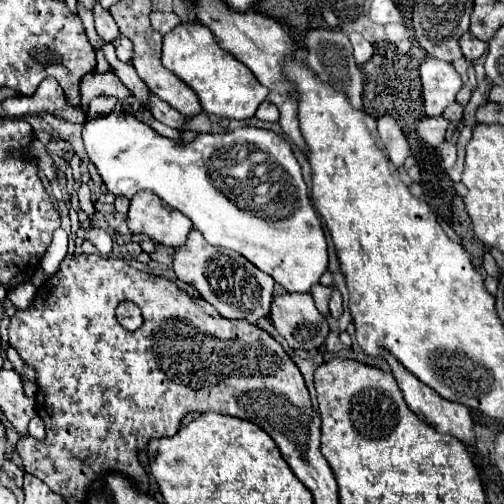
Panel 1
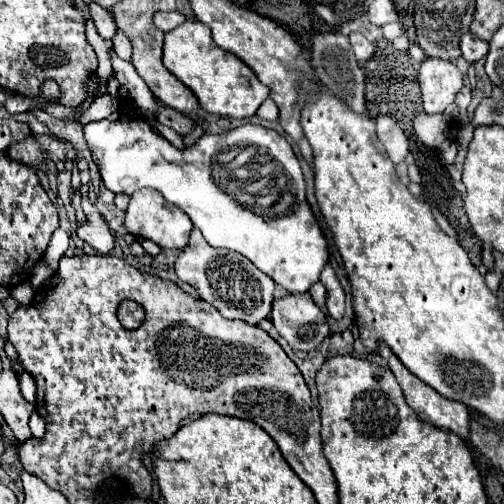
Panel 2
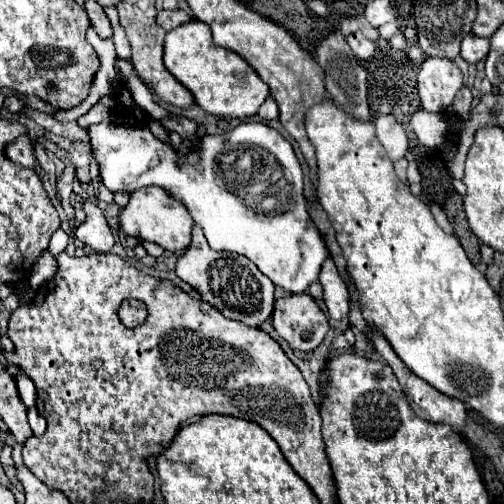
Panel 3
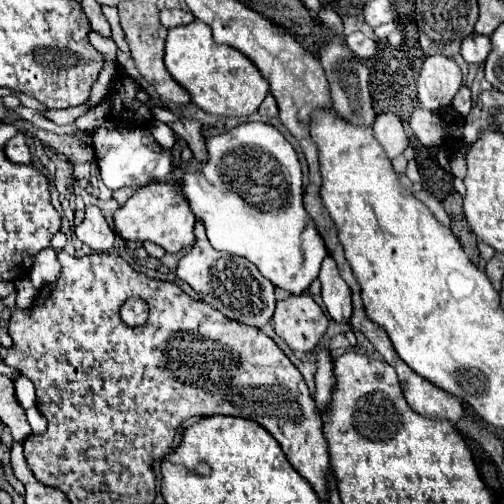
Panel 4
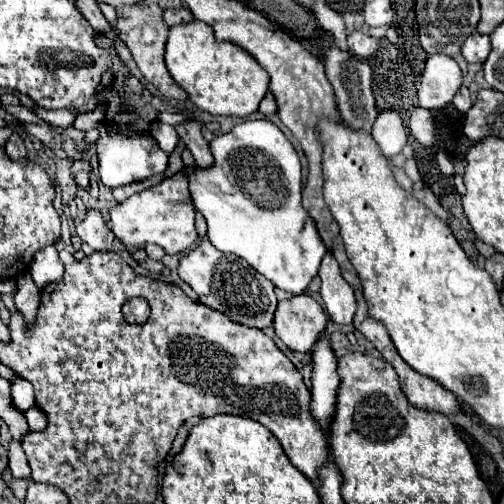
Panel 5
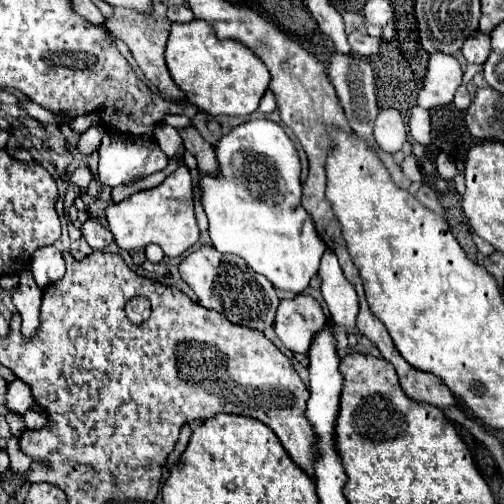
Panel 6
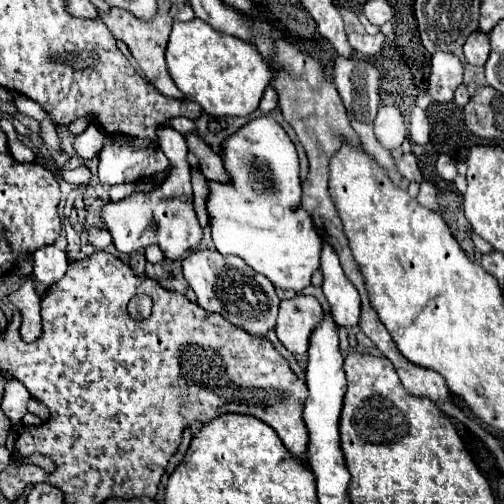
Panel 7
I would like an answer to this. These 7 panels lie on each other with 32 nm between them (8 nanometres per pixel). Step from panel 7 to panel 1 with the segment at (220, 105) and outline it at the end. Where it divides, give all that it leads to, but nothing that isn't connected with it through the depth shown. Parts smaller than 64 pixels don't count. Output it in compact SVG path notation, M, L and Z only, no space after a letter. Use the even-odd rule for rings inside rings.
M182 22L164 36L162 64L196 92L204 112L208 114L248 120L268 98L268 88L264 88L256 76L252 76L250 68L240 64L240 60L236 60L232 54L224 52L216 44L212 32L200 22Z

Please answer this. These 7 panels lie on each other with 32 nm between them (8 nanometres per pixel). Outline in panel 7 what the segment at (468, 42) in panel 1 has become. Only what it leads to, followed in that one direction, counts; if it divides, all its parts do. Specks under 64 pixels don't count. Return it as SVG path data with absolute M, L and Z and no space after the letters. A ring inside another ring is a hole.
M472 32L472 36L468 36L466 44L464 44L464 56L466 56L466 62L468 64L474 64L474 66L484 66L486 60L488 60L488 54L490 54L490 40L488 40L488 34L486 32Z

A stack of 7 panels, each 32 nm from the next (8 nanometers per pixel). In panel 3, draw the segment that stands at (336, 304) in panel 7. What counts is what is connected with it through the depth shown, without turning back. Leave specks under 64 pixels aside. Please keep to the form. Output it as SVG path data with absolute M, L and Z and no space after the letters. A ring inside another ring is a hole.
M328 258L322 264L320 282L324 288L324 304L328 308L328 314L334 320L344 320L350 310L350 296L348 296L348 288L344 284L344 280L340 278L332 258Z

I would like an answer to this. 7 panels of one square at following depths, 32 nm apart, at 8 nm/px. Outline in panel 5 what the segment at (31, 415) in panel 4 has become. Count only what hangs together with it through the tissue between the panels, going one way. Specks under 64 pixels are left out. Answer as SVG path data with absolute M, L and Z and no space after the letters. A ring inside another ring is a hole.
M37 406L27 410L24 415L31 431L42 431L46 428L46 424L48 424L48 422L46 422L46 416L38 410Z

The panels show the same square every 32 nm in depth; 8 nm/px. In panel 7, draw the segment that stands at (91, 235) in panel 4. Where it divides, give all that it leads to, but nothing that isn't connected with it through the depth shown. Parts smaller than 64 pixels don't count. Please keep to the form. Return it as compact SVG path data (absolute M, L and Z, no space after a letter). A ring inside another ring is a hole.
M92 228L90 234L88 234L88 240L90 240L92 246L96 246L96 248L100 248L100 250L104 250L104 248L108 248L108 246L112 244L110 232L104 232L104 230L100 230L100 228Z

